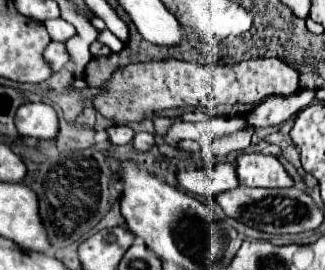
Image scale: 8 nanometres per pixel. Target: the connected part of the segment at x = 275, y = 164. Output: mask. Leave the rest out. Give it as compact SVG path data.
M239 154L235 160L237 178L241 186L261 186L261 188L289 188L293 180L275 156L265 154Z

